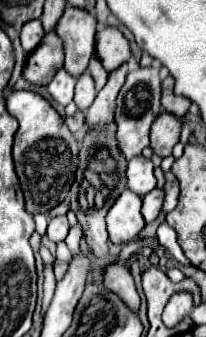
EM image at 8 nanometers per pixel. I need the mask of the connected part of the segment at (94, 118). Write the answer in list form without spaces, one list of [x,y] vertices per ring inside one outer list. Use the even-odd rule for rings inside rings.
[[[127,64],[119,66],[117,70],[113,70],[109,74],[107,84],[103,86],[103,90],[97,94],[97,98],[93,100],[93,104],[87,110],[87,118],[85,118],[87,128],[103,128],[103,124],[109,124],[113,120],[115,98],[117,98],[121,86],[125,84],[125,76],[127,76]]]

